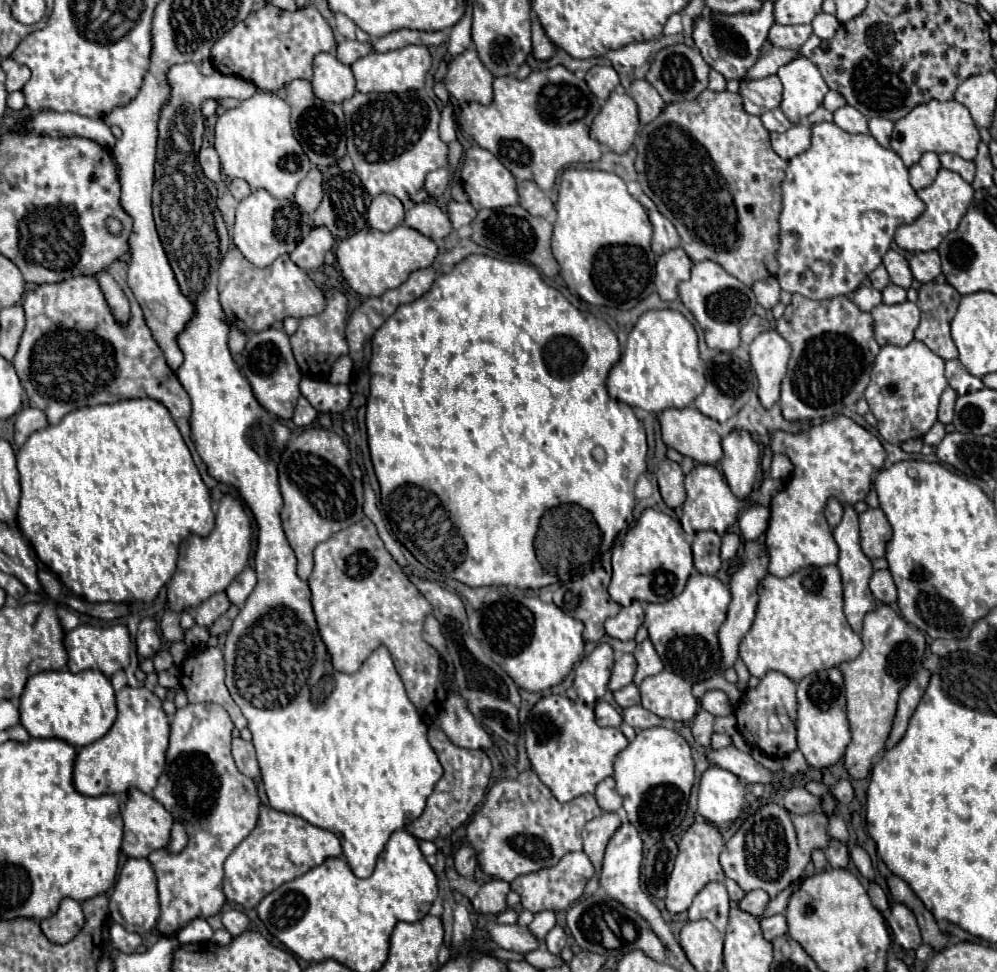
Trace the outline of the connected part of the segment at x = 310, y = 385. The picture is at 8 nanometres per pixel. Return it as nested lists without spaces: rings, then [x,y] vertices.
[[[305,375],[300,382],[300,392],[321,413],[343,413],[351,401],[347,385],[329,385]]]

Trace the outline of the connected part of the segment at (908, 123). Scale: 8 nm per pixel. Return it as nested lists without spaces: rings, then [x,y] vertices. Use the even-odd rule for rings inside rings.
[[[927,101],[917,107],[913,107],[905,117],[895,121],[893,135],[889,141],[889,147],[901,157],[905,167],[911,167],[921,159],[923,153],[955,153],[963,159],[973,159],[977,155],[977,145],[981,141],[981,135],[971,119],[971,113],[967,107],[963,107],[957,101]]]

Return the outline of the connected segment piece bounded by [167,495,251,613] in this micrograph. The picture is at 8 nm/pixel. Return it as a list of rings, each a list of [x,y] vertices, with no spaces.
[[[225,495],[217,507],[215,527],[207,537],[189,535],[179,545],[177,571],[167,587],[167,605],[175,613],[195,609],[211,595],[225,591],[231,581],[245,569],[251,551],[251,521],[241,501]]]

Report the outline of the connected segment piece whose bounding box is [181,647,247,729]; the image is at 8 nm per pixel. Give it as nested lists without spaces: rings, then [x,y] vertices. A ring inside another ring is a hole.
[[[205,647],[189,655],[181,667],[181,685],[189,703],[217,703],[225,707],[237,729],[247,727],[243,713],[231,699],[225,683],[225,659],[221,649]]]

